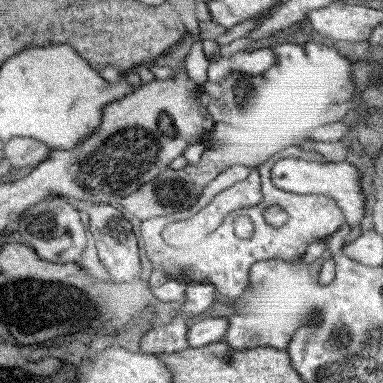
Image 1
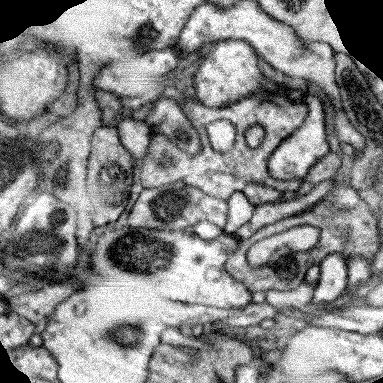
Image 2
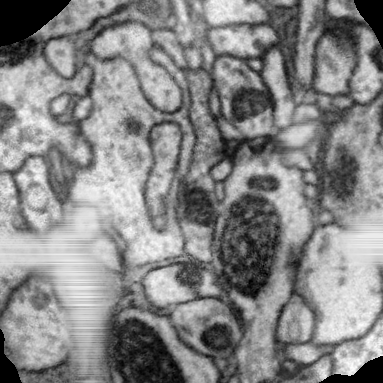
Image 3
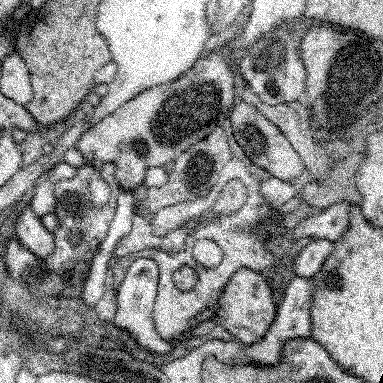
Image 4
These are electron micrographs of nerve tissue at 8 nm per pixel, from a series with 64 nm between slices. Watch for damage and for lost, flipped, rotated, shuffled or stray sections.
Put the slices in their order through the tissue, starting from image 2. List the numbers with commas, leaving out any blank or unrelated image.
2, 4, 1, 3

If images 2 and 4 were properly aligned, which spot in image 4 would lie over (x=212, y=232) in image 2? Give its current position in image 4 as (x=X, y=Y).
(x=149, y=175)

